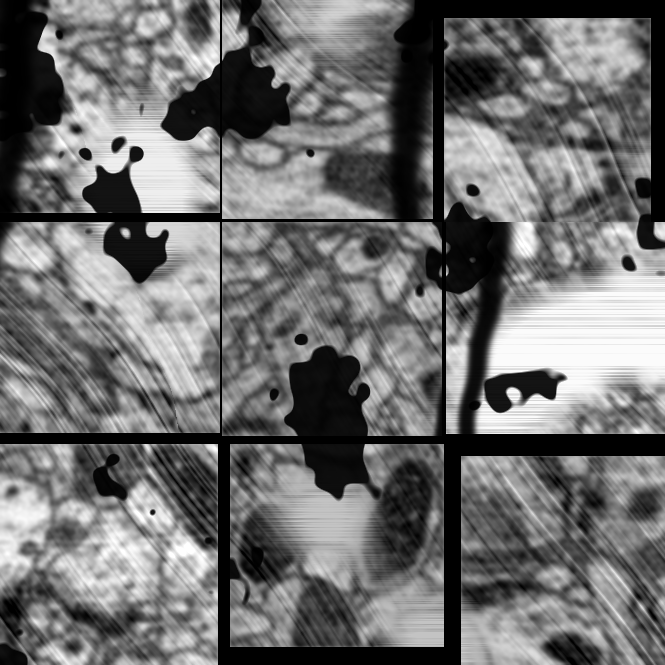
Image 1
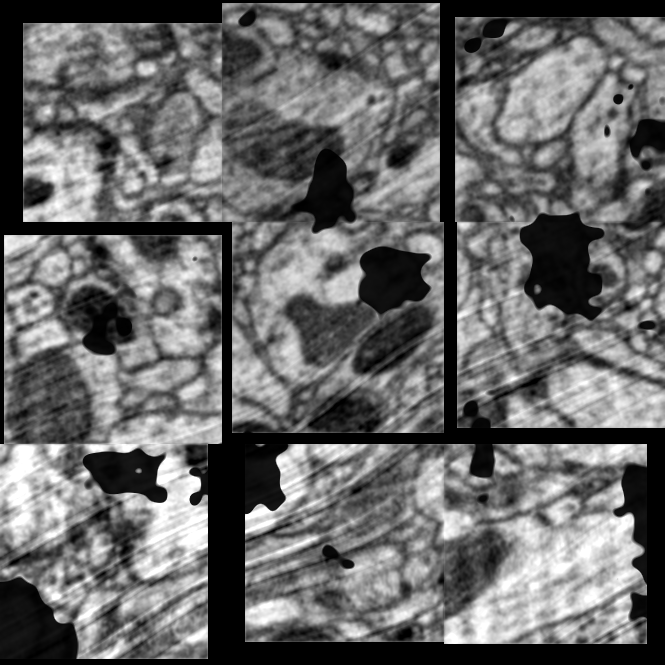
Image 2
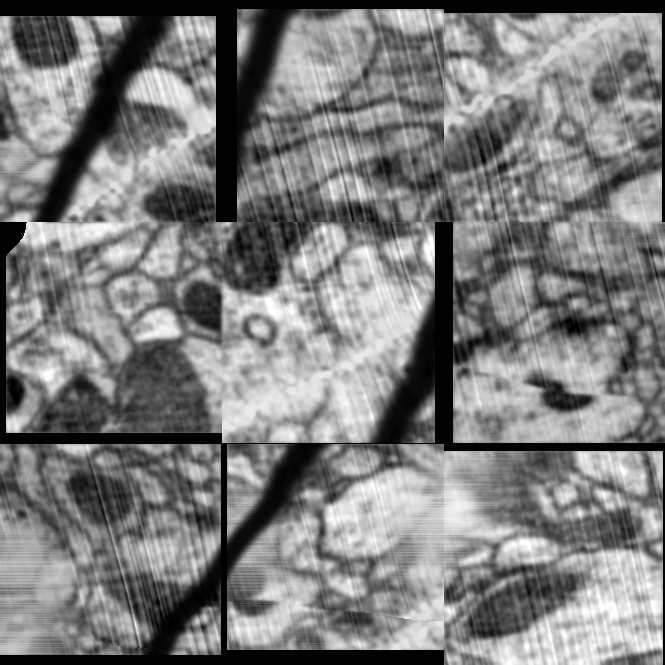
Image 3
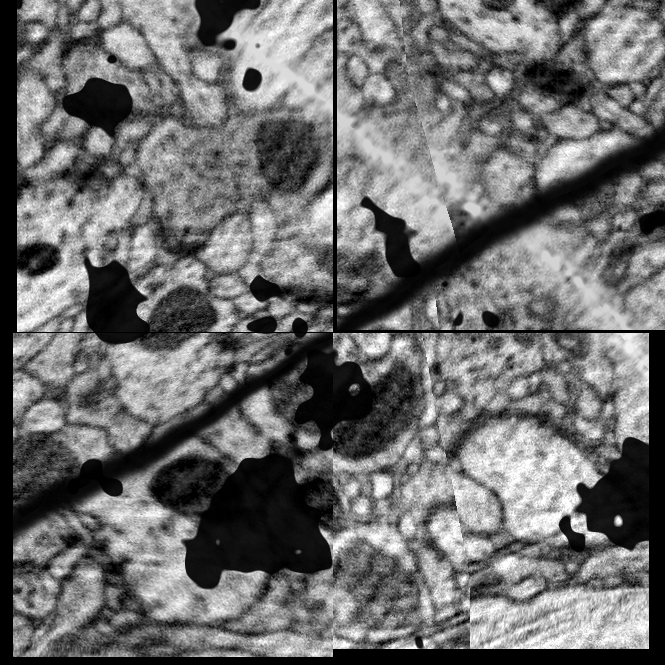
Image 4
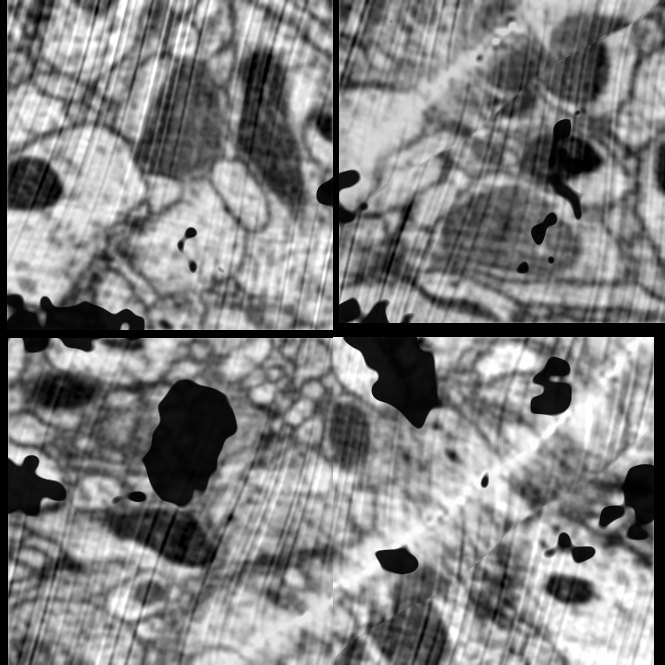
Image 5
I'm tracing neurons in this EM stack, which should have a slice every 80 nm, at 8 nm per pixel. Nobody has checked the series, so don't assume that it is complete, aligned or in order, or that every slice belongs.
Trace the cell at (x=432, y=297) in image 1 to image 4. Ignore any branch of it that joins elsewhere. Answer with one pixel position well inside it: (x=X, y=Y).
(x=372, y=337)

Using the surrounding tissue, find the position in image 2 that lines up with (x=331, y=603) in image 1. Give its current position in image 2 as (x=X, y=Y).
(x=33, y=374)

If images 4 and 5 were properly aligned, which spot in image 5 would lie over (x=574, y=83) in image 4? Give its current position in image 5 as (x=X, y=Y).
(x=33, y=392)

